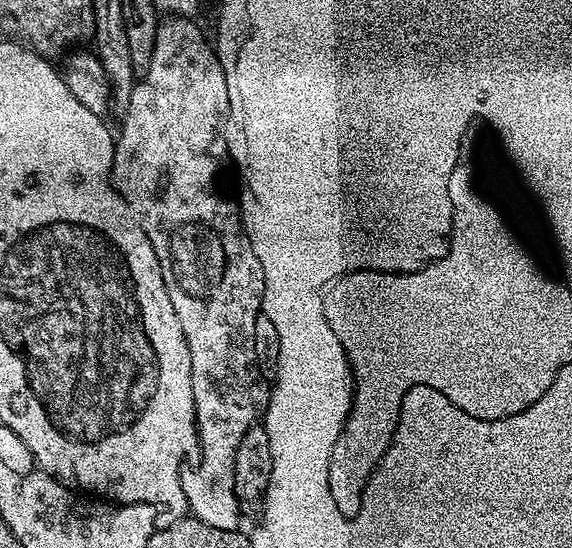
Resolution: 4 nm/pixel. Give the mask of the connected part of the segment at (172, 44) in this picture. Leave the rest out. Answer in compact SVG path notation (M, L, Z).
M165 16L157 27L157 41L154 43L153 58L150 59L150 69L144 77L139 78L133 84L130 103L123 110L124 122L120 125L120 133L115 138L116 150L112 156L112 172L110 174L111 184L117 193L123 197L124 202L132 210L140 226L144 228L144 234L150 239L154 251L160 260L160 266L164 272L164 286L170 295L170 303L174 303L174 315L178 315L178 323L182 323L182 335L186 335L186 347L190 347L190 367L192 368L192 386L194 387L194 411L196 412L196 440L198 442L198 454L200 462L196 465L193 473L185 472L182 476L182 491L188 500L188 513L197 517L202 523L219 529L241 528L242 514L240 504L234 495L234 451L238 451L238 443L242 443L242 435L250 431L250 427L261 420L262 414L268 407L270 396L269 386L262 376L256 356L254 355L254 319L262 315L264 304L264 272L262 263L258 263L258 255L254 255L254 247L250 247L250 239L244 230L244 224L240 221L240 206L235 200L220 194L220 185L216 182L216 176L220 173L220 164L226 161L228 144L224 138L224 123L228 120L228 108L230 99L226 91L226 75L222 71L222 63L217 57L215 48L204 38L202 30L196 26L195 20L186 17Z

